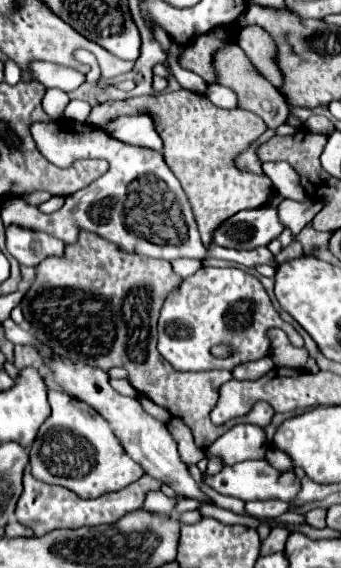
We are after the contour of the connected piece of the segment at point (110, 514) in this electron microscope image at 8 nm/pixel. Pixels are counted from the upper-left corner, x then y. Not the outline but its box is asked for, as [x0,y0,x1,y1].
[16,470,160,536]

